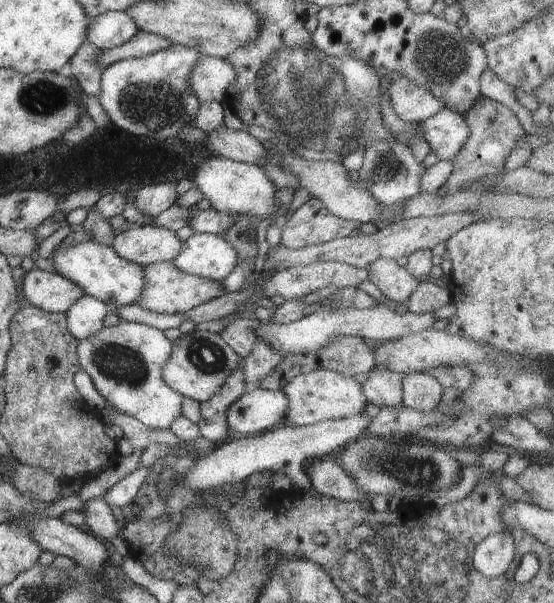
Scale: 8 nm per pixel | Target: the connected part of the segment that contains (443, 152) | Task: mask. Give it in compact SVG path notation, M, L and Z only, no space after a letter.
M446 107L421 123L421 130L438 160L454 159L470 134L464 114Z

